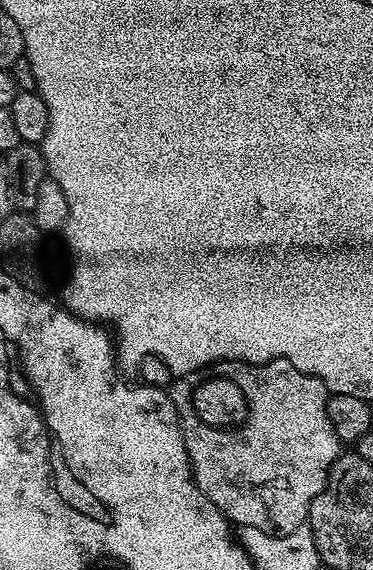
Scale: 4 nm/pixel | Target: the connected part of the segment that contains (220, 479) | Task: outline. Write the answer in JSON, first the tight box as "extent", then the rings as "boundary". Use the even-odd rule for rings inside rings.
{"extent":[176,358,343,534],"boundary":[[[274,358],[262,366],[248,362],[214,362],[190,374],[176,379],[183,386],[183,396],[195,396],[195,406],[209,406],[229,412],[237,428],[245,432],[243,450],[231,450],[219,456],[219,452],[199,452],[195,448],[189,453],[193,465],[193,478],[207,500],[219,508],[219,512],[238,527],[259,528],[268,534],[290,534],[306,525],[311,504],[325,490],[329,483],[329,469],[342,453],[343,443],[335,436],[331,420],[327,416],[327,404],[331,397],[325,385],[315,376],[307,376],[295,364],[285,358]]]}

